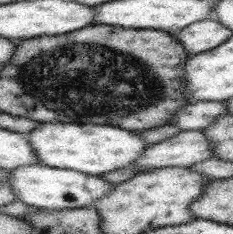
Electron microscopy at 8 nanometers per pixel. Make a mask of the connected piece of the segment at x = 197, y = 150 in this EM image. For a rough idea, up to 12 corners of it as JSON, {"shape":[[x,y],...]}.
{"shape":[[203,132],[148,145],[131,168],[189,168],[213,157]]}

